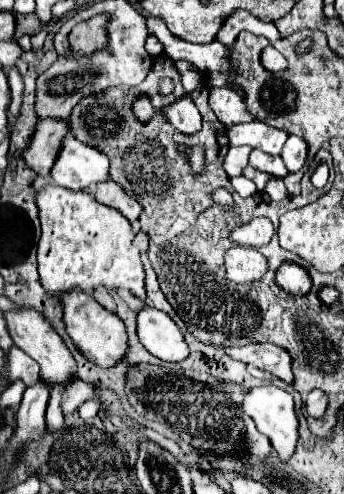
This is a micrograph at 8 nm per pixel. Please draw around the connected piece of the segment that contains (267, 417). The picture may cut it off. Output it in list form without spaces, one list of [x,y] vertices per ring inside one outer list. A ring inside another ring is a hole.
[[[276,386],[254,388],[244,396],[244,414],[252,416],[258,430],[266,434],[280,460],[288,460],[298,442],[298,416],[292,396]]]

